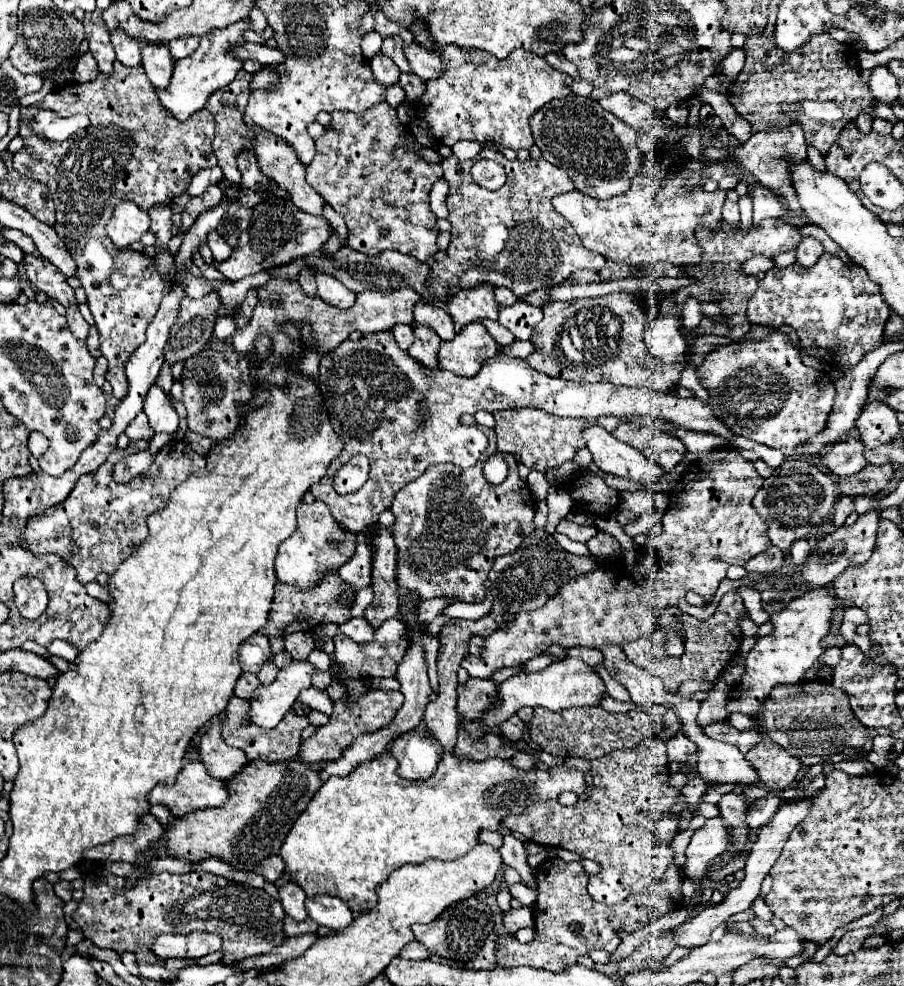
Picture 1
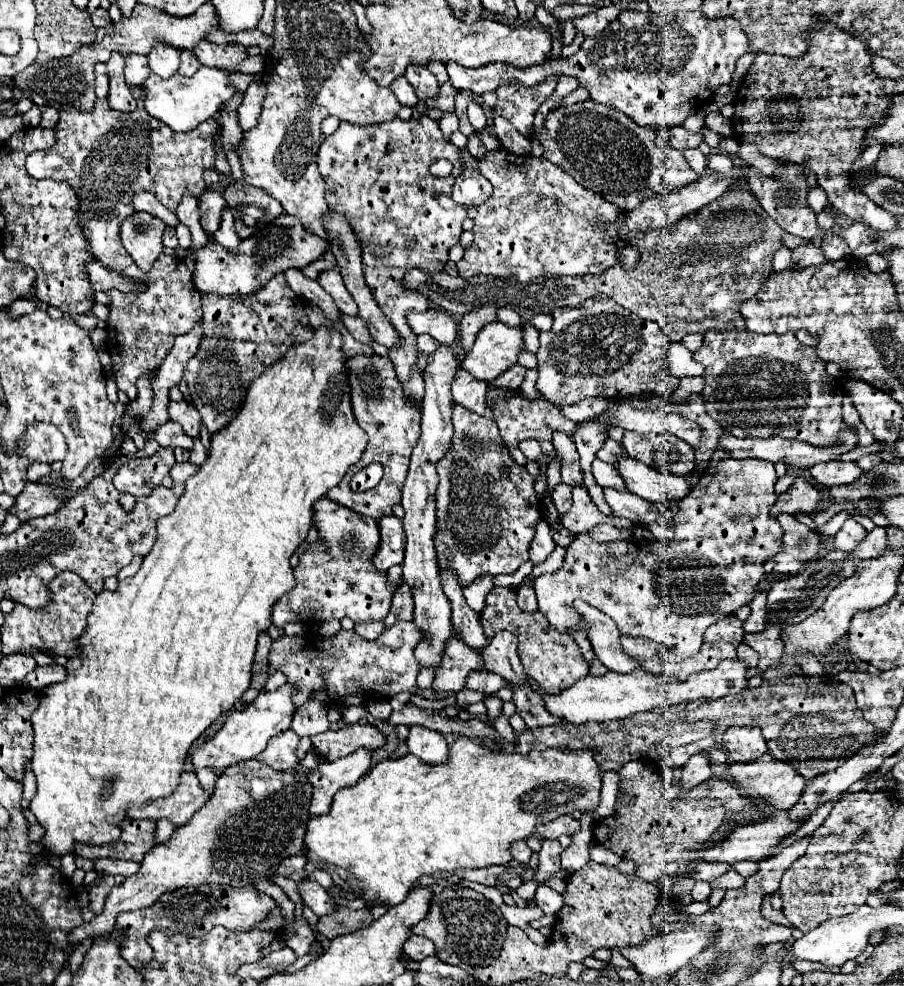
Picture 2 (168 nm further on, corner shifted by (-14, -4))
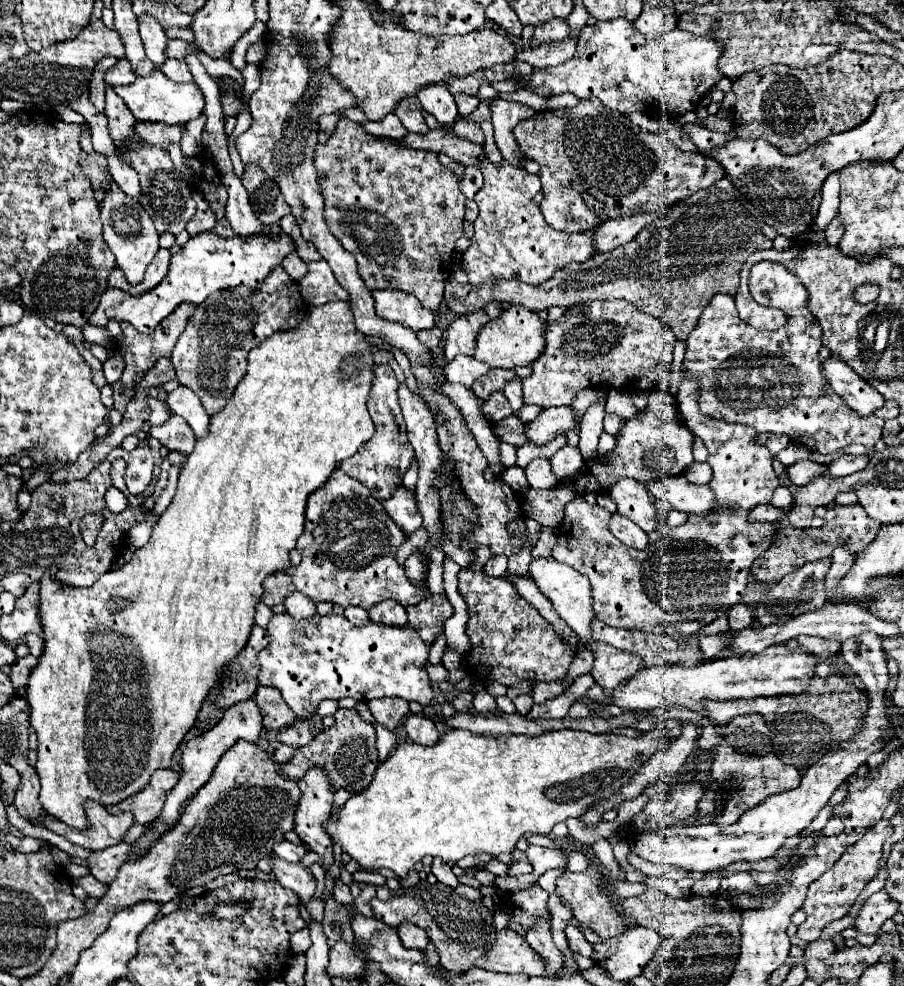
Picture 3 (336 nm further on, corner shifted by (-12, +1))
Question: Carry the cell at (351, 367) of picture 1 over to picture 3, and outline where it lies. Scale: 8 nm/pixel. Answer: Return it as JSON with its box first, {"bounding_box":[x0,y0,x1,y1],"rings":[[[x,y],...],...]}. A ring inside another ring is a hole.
{"bounding_box":[340,364,414,502],"rings":[[[378,364],[374,368],[374,380],[372,388],[368,394],[368,412],[376,424],[376,434],[362,444],[362,448],[352,456],[340,462],[340,470],[348,474],[350,478],[356,478],[362,482],[376,500],[384,502],[392,496],[392,492],[402,486],[402,478],[408,472],[408,468],[414,464],[414,448],[410,448],[408,436],[406,436],[406,426],[402,420],[402,410],[398,404],[398,380],[394,370],[388,364]]]}

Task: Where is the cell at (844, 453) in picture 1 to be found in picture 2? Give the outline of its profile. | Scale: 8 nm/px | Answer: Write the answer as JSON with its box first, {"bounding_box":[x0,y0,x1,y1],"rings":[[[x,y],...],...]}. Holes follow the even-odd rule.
{"bounding_box":[808,461,862,487],"rings":[[[828,461],[820,465],[812,465],[808,471],[810,471],[810,477],[816,481],[816,485],[820,487],[848,485],[862,475],[856,463],[844,463],[844,461]]]}

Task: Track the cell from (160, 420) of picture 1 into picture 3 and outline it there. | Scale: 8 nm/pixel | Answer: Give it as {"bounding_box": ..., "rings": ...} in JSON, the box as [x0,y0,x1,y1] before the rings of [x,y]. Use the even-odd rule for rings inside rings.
{"bounding_box":[168,386,210,438],"rings":[[[178,386],[174,392],[170,392],[168,406],[170,406],[172,414],[176,414],[188,422],[188,426],[194,430],[196,438],[204,438],[208,434],[210,416],[206,414],[198,396],[190,388]]]}

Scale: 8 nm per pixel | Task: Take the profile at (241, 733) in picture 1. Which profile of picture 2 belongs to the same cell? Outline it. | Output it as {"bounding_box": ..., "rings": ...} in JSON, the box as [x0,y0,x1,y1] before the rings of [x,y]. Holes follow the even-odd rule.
{"bounding_box":[258,729,300,771],"rings":[[[288,729],[286,733],[272,737],[268,741],[268,747],[258,755],[258,759],[278,771],[294,769],[298,765],[298,757],[294,755],[298,741],[300,737],[292,729]]]}

